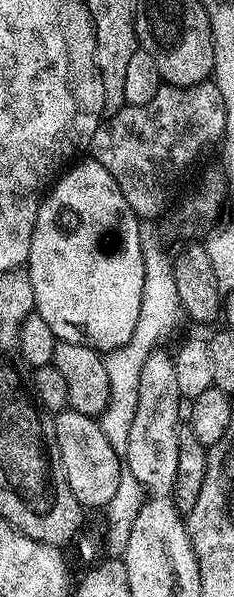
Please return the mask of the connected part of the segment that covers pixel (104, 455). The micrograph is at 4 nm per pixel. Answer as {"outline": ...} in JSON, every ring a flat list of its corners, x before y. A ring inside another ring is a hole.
{"outline":[[65,408,53,417,52,423,58,440,58,452,62,456,62,468,66,472,66,484,70,484,70,492,74,492,81,507,100,506,100,508,106,508,110,504,110,499,114,497,114,492,118,492,122,473,122,458,117,447,112,446,110,440,106,440,99,421,93,415]]}

